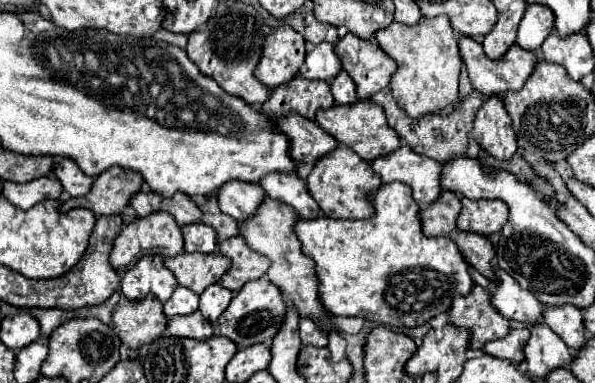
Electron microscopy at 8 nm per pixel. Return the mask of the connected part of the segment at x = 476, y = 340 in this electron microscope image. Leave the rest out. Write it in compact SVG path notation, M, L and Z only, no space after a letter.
M473 286L467 296L455 296L447 310L449 322L471 332L469 348L481 348L485 342L505 338L509 334L509 320L491 306L487 288Z

